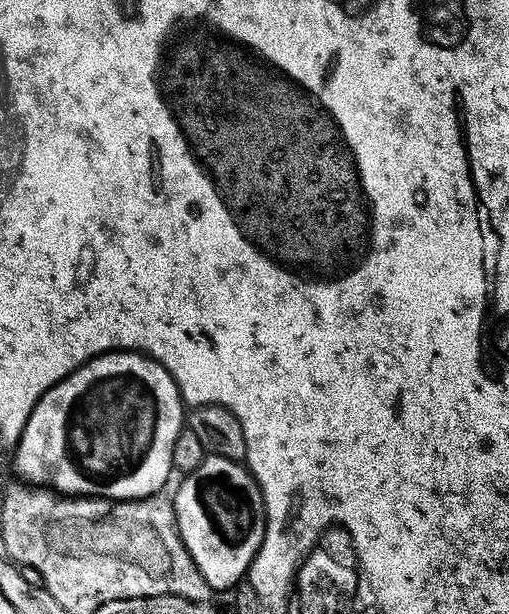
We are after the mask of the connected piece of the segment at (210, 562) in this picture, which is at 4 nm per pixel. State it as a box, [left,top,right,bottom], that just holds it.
[171,454,265,592]

